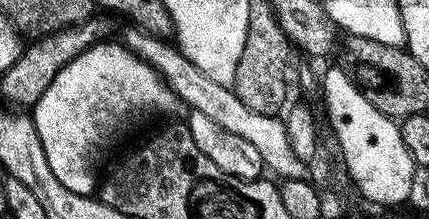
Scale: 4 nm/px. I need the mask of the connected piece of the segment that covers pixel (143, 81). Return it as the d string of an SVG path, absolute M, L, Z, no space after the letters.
M98 43L93 48L85 50L83 56L72 61L63 71L59 71L55 83L47 87L47 95L39 99L31 113L46 161L55 179L63 187L67 187L67 191L84 197L93 197L98 192L97 160L104 149L111 148L132 125L137 125L148 117L169 117L179 109L177 96L169 90L169 84L161 78L157 70L152 69L124 44L105 44Z

